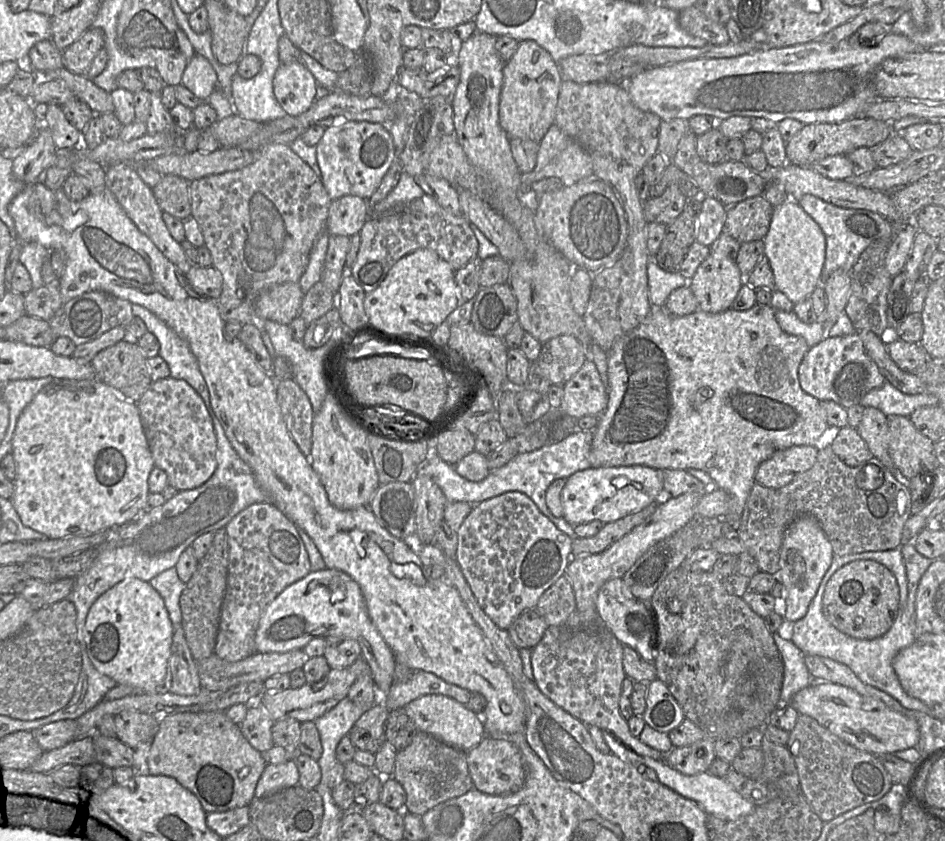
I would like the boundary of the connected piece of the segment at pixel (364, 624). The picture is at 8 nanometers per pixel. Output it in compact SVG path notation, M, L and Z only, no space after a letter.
M326 568L310 572L286 587L265 609L255 634L256 653L303 649L314 638L347 637L356 640L370 666L378 695L386 695L394 684L396 659L372 623L358 583L347 573Z

